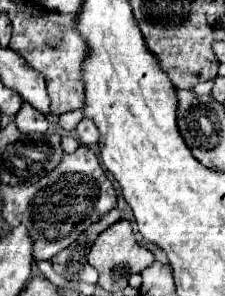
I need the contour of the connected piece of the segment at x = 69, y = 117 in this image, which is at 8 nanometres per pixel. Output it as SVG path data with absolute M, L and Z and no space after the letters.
M76 110L76 112L64 112L60 118L58 118L58 126L66 132L72 132L76 128L76 122L82 120L82 114Z

